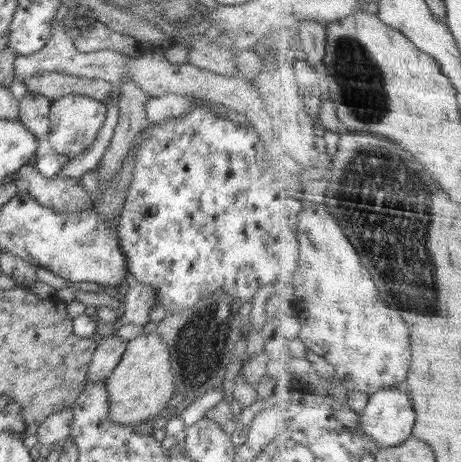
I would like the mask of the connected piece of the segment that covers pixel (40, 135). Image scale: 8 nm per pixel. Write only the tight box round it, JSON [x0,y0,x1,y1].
[19,93,52,142]

